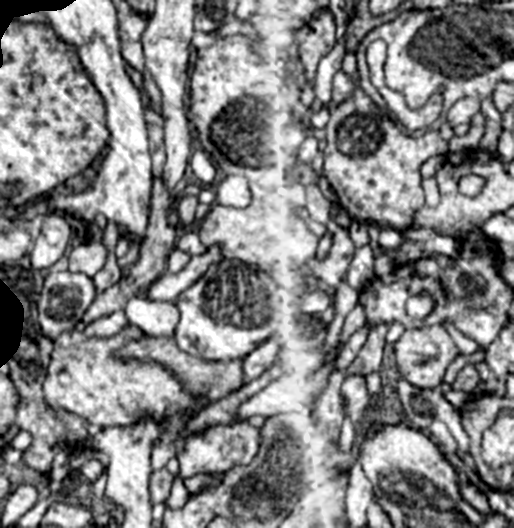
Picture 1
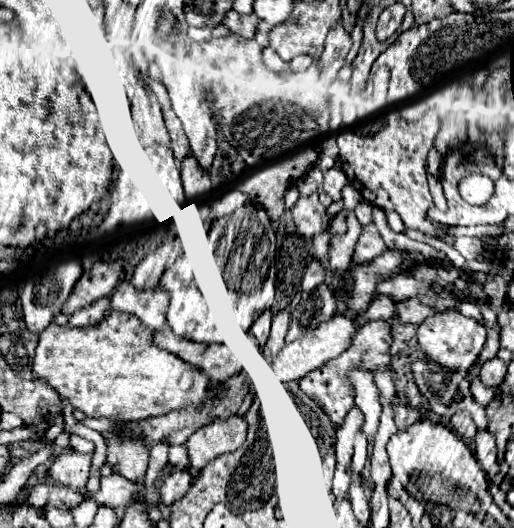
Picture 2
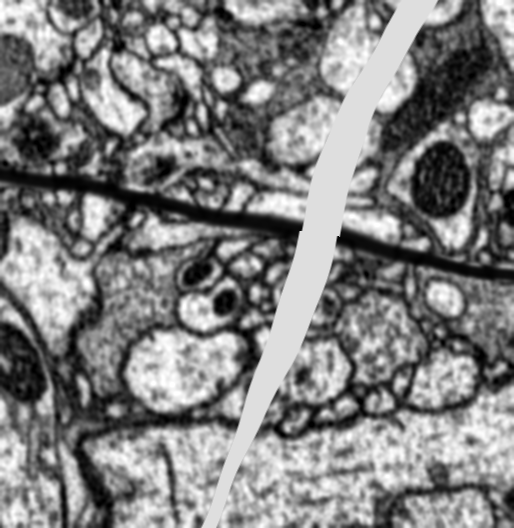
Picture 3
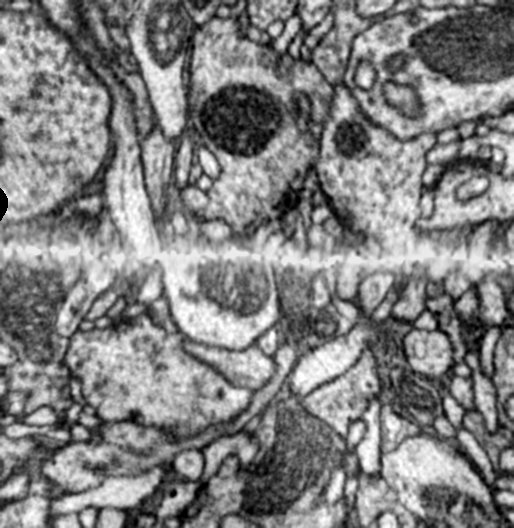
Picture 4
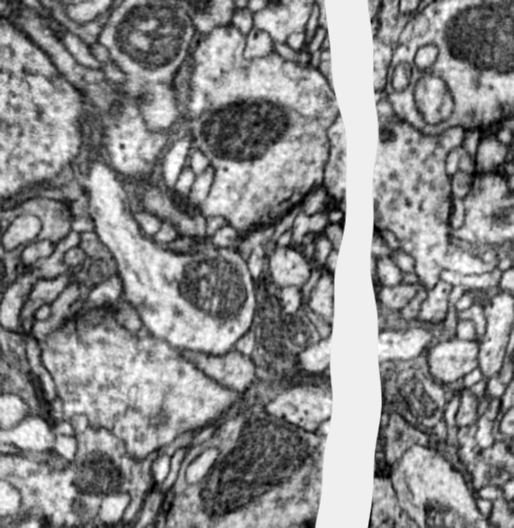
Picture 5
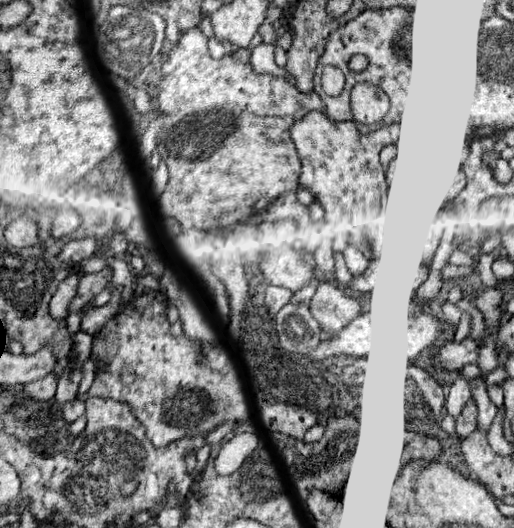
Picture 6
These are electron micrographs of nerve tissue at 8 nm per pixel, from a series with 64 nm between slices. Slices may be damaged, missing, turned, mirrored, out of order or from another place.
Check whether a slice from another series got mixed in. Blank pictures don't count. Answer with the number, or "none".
3

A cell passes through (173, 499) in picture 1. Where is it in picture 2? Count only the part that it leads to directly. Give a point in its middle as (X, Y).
(175, 486)

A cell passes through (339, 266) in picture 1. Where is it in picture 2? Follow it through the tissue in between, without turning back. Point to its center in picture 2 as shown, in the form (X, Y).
(341, 249)

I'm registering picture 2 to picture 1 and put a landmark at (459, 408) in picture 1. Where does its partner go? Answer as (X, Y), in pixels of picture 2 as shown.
(486, 400)

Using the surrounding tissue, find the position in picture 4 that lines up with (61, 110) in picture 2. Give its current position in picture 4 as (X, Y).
(62, 94)

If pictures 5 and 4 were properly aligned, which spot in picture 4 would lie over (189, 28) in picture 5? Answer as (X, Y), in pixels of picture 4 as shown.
(191, 23)

